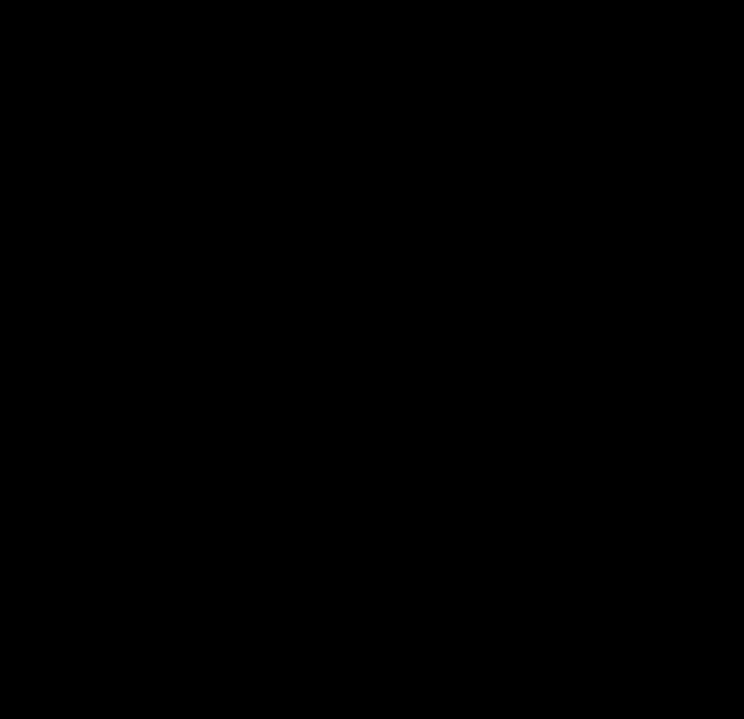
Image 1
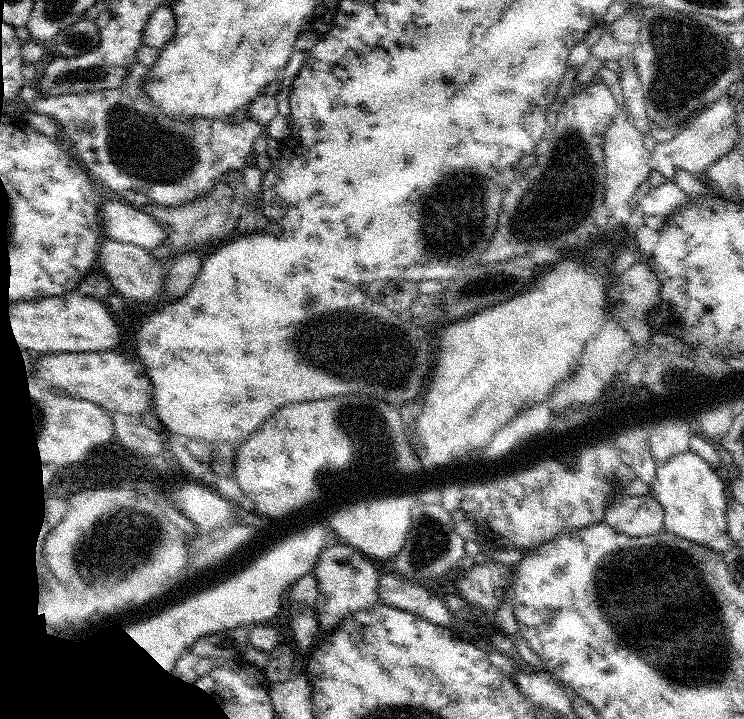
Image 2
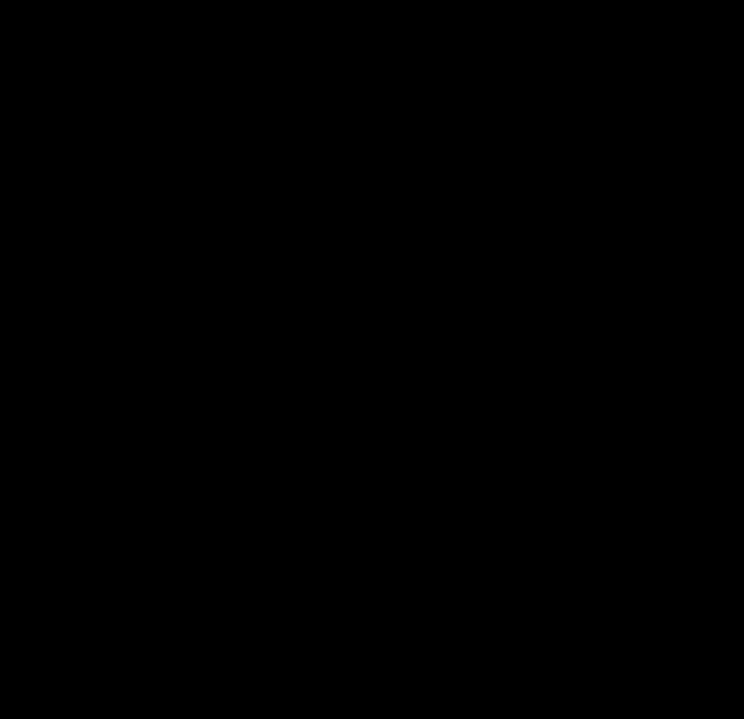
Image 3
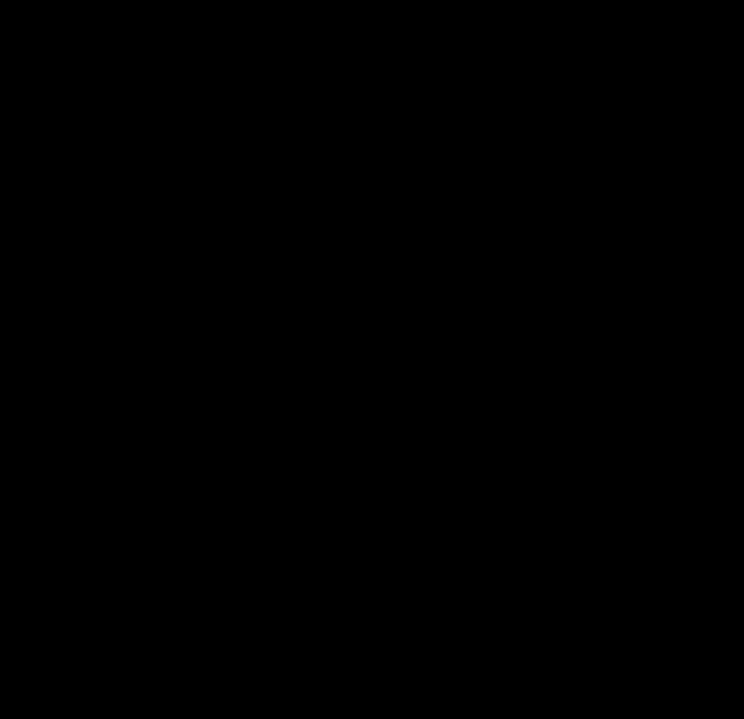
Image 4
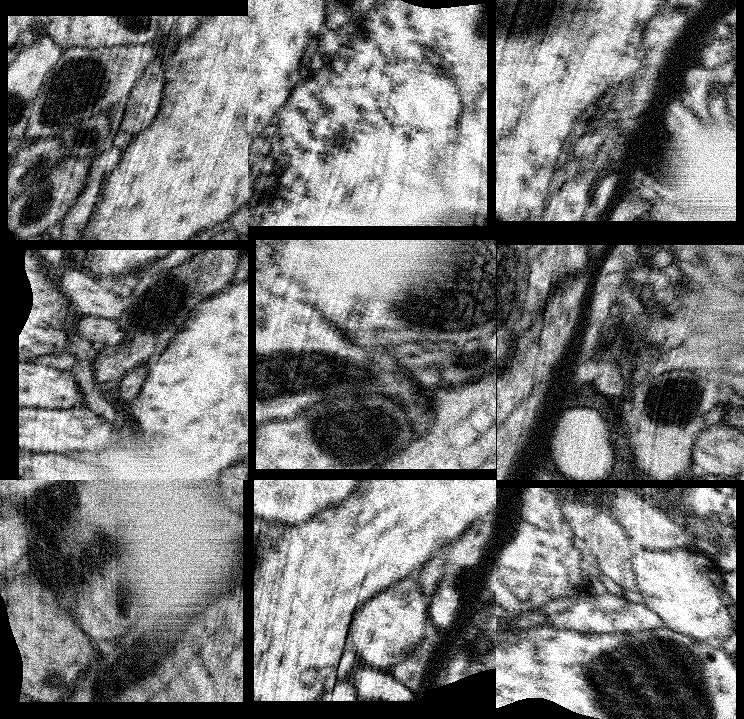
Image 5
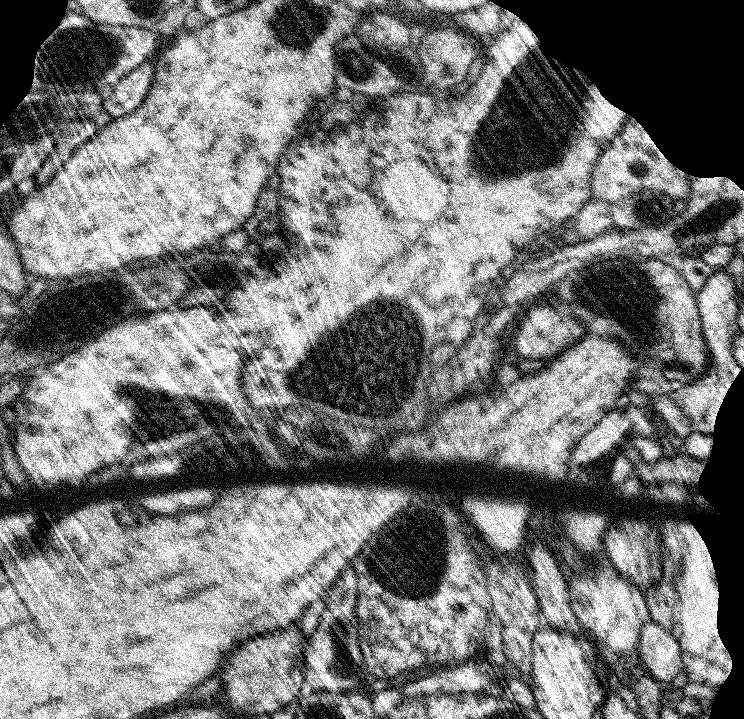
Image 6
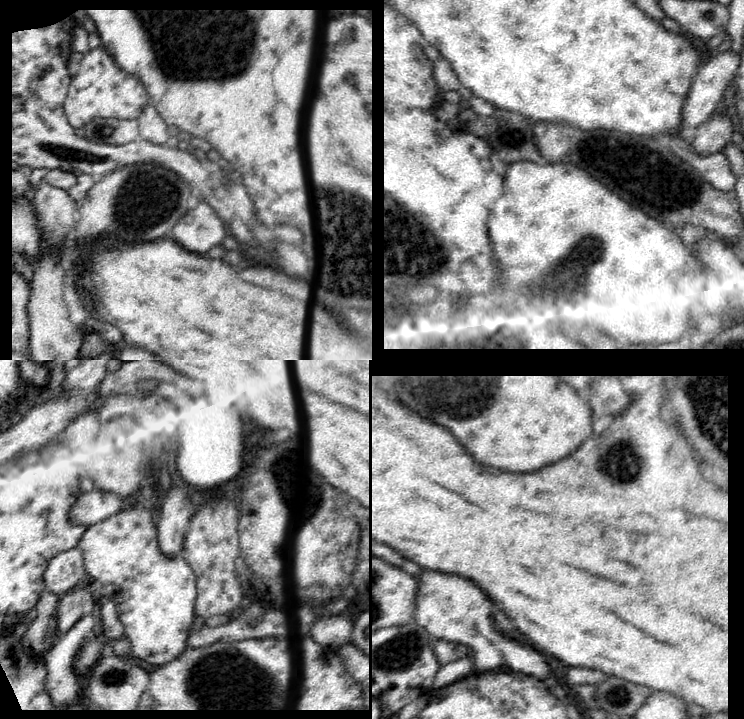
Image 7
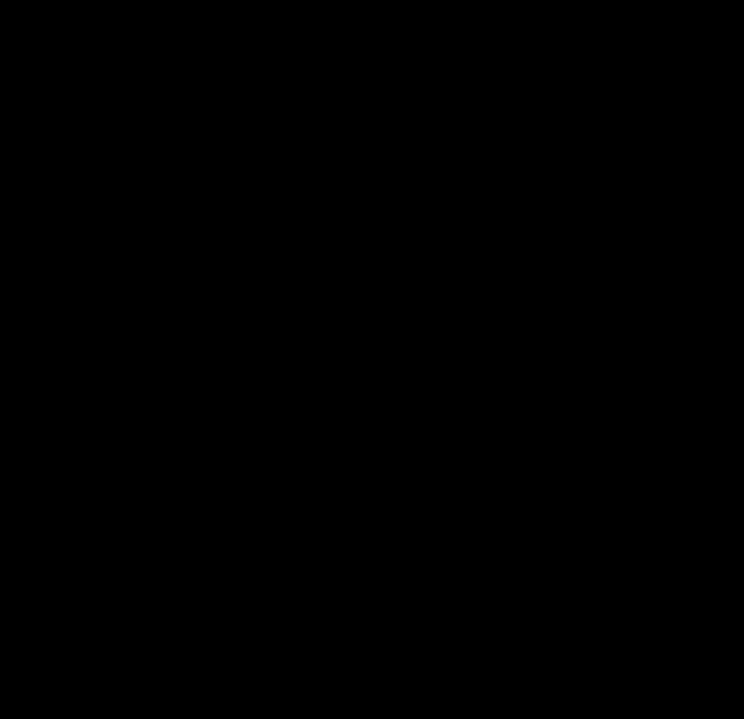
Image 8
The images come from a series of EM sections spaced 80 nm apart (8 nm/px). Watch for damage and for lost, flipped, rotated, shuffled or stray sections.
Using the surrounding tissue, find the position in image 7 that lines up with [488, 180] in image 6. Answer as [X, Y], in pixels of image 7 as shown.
[235, 71]

